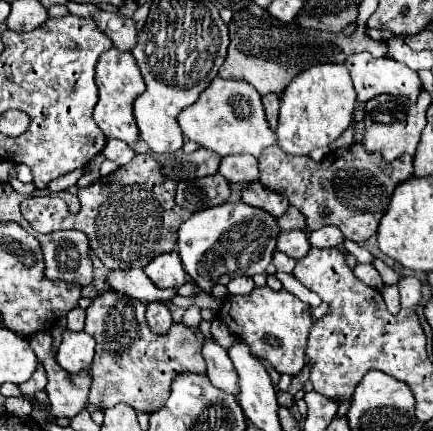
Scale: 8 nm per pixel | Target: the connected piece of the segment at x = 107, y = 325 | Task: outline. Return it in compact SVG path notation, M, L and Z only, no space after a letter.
M106 291L94 297L86 309L84 331L96 339L96 355L90 365L92 387L88 405L108 409L116 403L128 403L136 411L154 413L168 401L172 379L180 375L180 371L206 375L202 357L204 335L200 329L172 323L168 333L156 335L144 319L144 303L126 295Z

